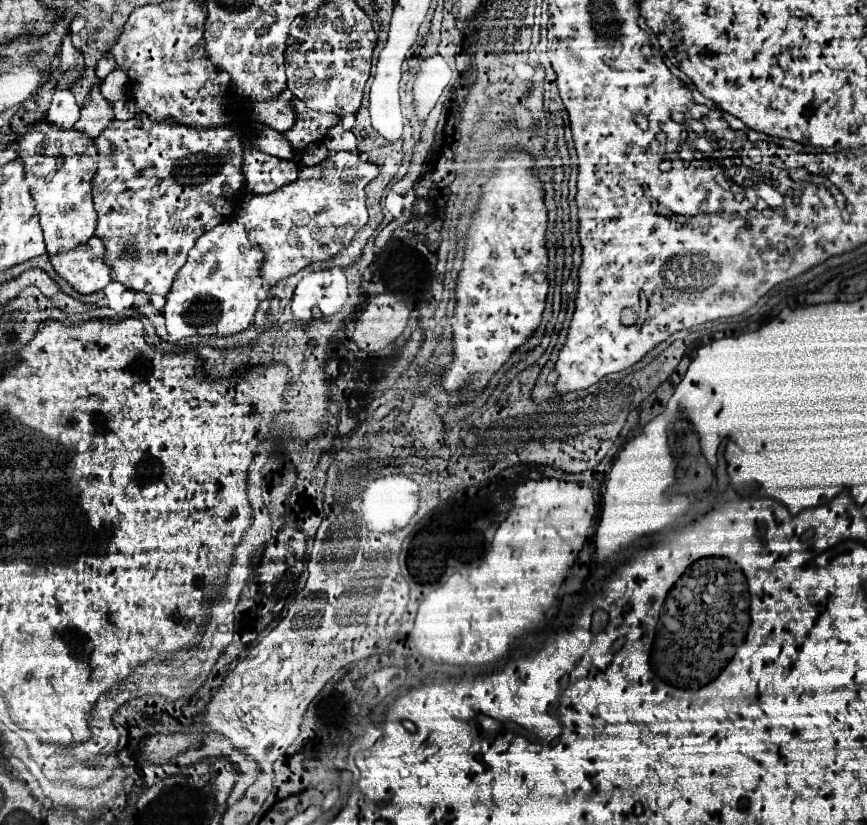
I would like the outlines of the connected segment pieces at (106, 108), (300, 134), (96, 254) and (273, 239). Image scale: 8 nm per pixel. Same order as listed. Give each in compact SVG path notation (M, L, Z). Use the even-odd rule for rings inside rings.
M97 85L89 91L89 97L81 105L81 115L75 123L75 129L87 135L99 135L103 129L107 129L111 121L113 121L113 107L101 95L101 89Z
M293 99L293 105L297 105L297 125L293 125L285 137L295 149L305 149L311 143L321 143L325 133L339 121L337 115L313 113L313 109L305 109L305 105L301 105L297 99Z
M93 237L85 245L77 245L71 251L51 255L51 265L61 279L65 279L77 293L89 295L101 291L109 279L109 267L101 261L105 247L101 239Z
M341 151L313 167L301 165L301 173L293 183L269 195L253 195L243 203L235 221L251 229L251 239L257 241L265 253L261 267L263 283L279 283L303 267L327 261L345 249L353 235L367 223L365 185L375 179L377 173L377 165Z

